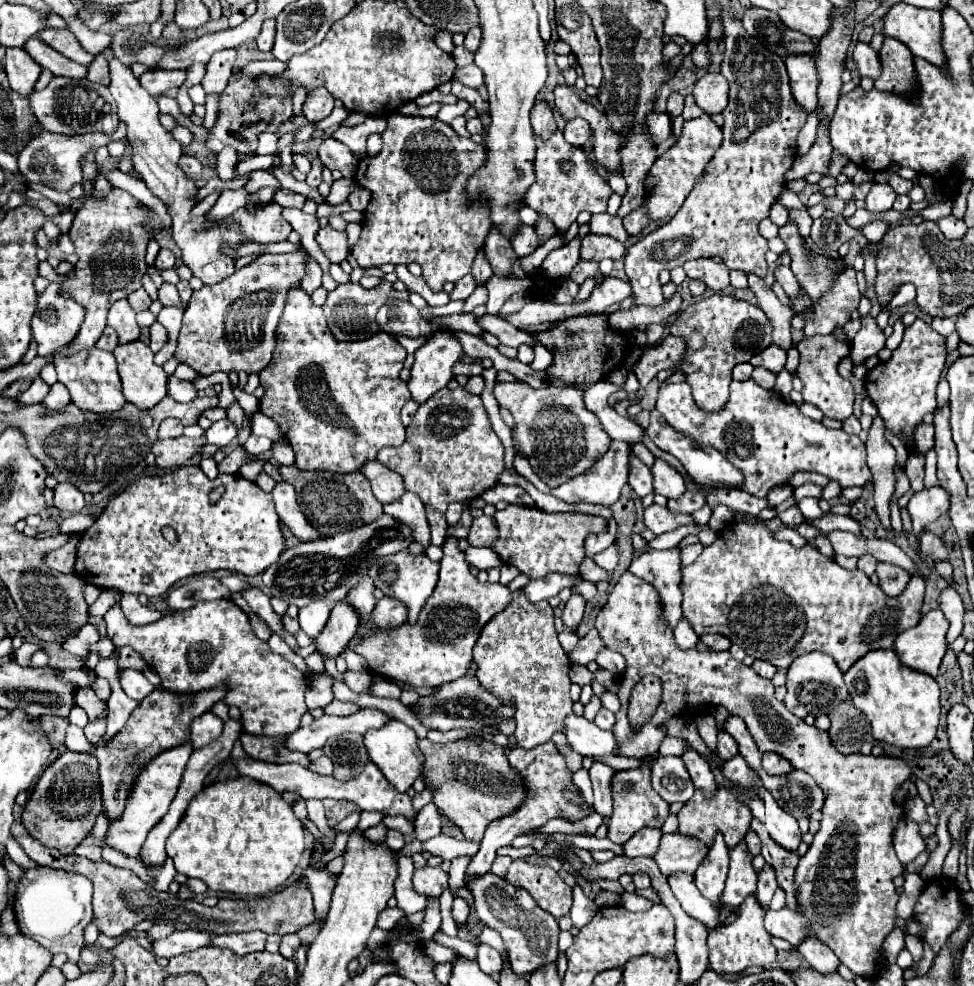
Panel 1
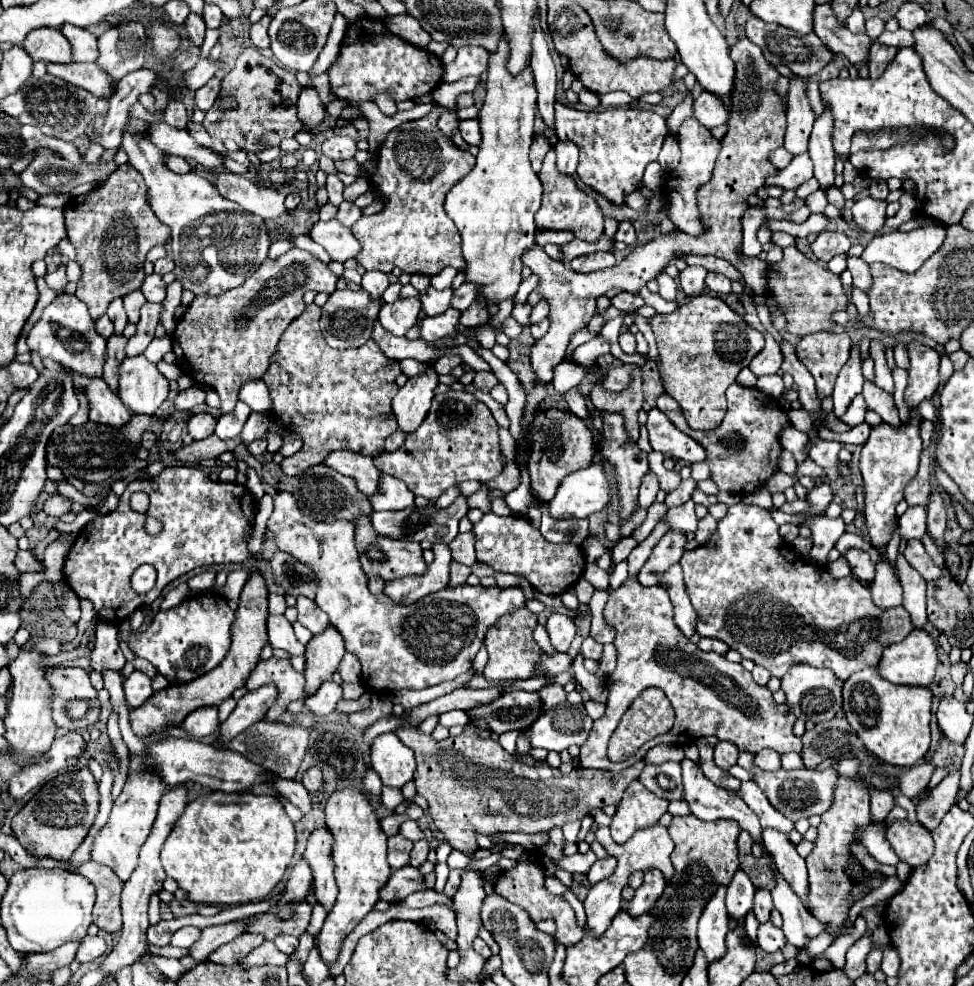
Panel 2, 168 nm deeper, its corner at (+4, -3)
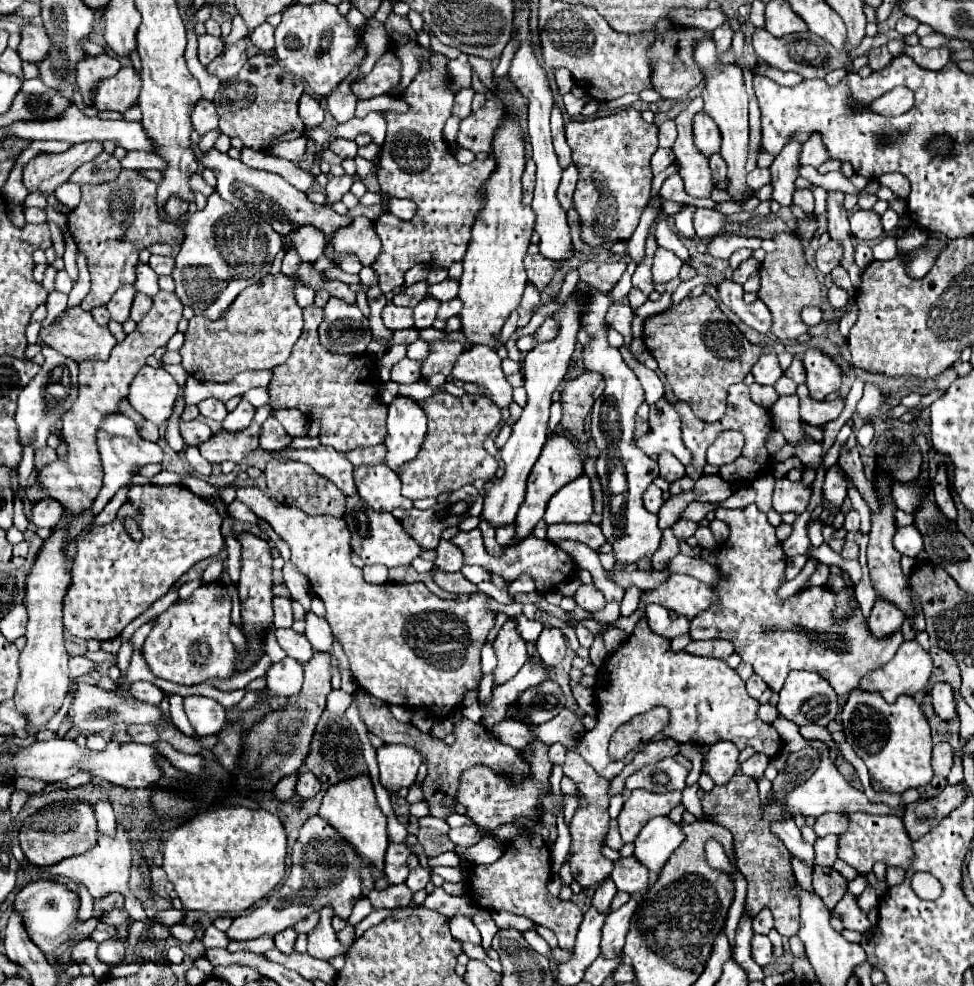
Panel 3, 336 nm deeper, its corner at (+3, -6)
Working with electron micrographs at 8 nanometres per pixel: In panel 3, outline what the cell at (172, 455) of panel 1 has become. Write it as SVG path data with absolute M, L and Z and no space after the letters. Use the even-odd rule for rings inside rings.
M255 422L241 432L221 430L199 446L201 456L211 464L221 464L225 460L239 464L251 450L259 446L259 432L261 426Z

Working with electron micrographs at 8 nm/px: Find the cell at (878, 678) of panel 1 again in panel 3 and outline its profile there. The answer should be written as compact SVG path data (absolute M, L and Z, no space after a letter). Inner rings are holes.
M853 688L841 716L847 742L863 758L869 774L883 790L903 794L907 788L919 788L931 782L931 730L921 704L913 696L899 696L893 704L887 704L879 692Z

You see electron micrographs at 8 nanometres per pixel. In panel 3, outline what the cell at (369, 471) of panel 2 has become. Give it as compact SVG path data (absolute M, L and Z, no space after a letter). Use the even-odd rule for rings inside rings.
M319 446L315 450L281 450L279 454L309 464L319 476L329 478L347 496L353 496L357 492L353 480L353 464L343 452L337 452L335 448Z

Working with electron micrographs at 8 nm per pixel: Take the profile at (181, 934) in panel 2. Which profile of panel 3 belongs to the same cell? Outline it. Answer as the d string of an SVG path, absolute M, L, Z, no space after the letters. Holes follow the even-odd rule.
M207 926L203 936L201 936L201 942L205 948L227 948L229 944L229 938L225 932L217 930L215 926Z

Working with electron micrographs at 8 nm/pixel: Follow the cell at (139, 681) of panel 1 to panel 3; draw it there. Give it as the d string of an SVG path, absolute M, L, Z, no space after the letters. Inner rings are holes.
M133 682L129 694L135 700L141 700L145 704L159 704L161 698L163 698L163 692L155 684L151 684L151 682Z

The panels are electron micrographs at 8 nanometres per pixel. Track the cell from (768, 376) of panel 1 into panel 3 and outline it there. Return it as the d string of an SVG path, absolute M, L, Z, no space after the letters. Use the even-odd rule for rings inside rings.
M781 376L781 378L777 380L777 384L773 384L773 388L775 388L775 392L777 392L779 396L783 396L783 394L795 394L797 384L795 384L793 380L789 380L789 378Z

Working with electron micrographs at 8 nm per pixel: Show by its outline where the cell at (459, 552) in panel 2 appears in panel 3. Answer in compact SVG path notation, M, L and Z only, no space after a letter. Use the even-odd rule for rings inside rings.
M441 540L437 546L435 568L445 570L445 572L459 572L461 566L463 566L461 550L451 540Z

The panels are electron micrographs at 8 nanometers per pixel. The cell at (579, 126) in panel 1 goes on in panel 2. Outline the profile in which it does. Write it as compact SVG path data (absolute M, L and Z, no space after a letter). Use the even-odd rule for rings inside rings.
M558 141L554 145L556 151L556 167L562 175L576 175L576 165L578 165L578 149L570 141Z

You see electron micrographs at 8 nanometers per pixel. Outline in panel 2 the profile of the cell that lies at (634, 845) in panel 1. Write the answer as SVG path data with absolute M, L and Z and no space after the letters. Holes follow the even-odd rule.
M608 857L608 859L598 859L592 869L588 871L588 881L594 885L598 881L604 881L608 879L616 869L616 859L614 857Z

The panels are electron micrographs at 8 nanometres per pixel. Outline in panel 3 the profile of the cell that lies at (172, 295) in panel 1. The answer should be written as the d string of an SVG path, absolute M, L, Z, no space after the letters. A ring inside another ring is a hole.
M137 264L137 282L135 282L135 288L137 292L143 292L147 296L155 296L159 292L159 286L157 286L157 274L147 266L147 264Z

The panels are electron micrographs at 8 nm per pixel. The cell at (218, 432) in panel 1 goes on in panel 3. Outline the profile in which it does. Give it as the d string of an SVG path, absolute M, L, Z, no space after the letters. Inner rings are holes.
M241 400L239 406L233 412L229 412L227 418L223 420L223 430L239 432L239 430L247 428L253 420L253 414L255 414L255 408L247 400Z

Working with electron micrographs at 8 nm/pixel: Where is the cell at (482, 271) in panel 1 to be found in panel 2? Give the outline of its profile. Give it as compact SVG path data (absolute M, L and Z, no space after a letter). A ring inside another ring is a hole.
M462 283L456 291L454 291L454 297L452 297L452 303L450 307L456 309L456 311L464 311L472 305L472 301L476 299L476 285L468 285L468 283Z

